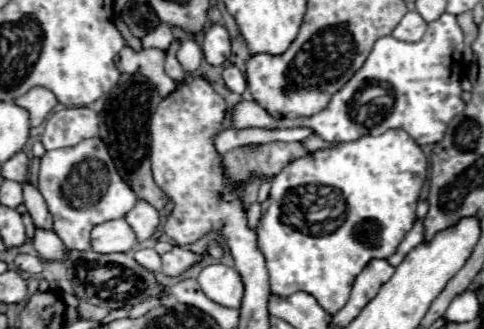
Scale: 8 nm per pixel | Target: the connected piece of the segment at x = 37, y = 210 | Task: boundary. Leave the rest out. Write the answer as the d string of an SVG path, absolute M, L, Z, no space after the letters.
M28 183L24 185L24 205L26 205L26 209L28 209L28 213L30 213L36 227L52 229L52 215L48 211L46 203L42 201L40 191L36 187L28 185Z

